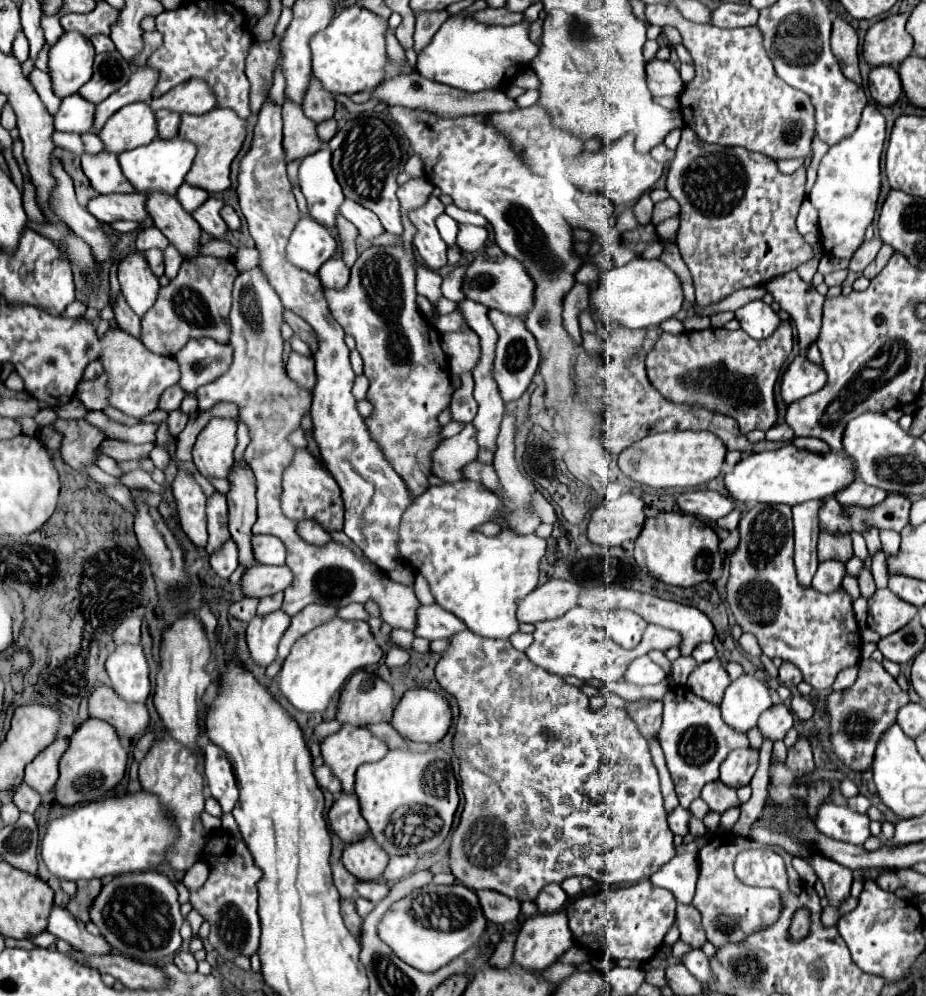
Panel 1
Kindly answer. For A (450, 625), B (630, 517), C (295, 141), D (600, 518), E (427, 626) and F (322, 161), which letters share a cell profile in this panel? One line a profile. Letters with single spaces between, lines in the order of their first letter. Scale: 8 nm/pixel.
A E
B D
C
F

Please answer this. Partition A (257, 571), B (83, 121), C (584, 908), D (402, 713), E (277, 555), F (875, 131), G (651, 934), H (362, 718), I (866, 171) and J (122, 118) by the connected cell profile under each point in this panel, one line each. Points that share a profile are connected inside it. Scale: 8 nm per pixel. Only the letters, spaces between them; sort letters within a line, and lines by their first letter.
A
B
C G
D
E
F I
H
J

